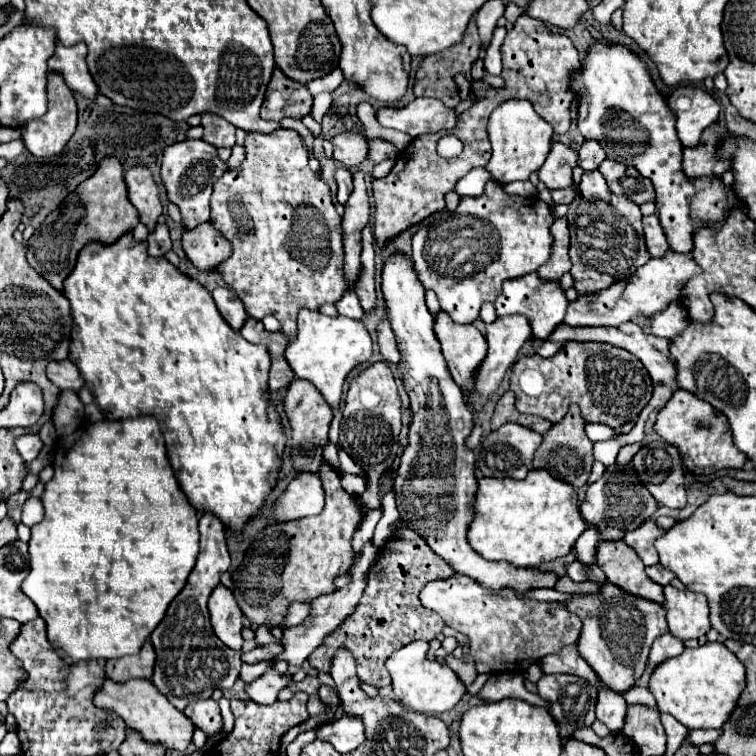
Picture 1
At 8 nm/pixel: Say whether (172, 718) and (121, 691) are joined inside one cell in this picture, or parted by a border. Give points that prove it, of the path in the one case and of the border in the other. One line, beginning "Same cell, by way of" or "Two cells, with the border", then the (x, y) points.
Same cell, by way of (149, 705)

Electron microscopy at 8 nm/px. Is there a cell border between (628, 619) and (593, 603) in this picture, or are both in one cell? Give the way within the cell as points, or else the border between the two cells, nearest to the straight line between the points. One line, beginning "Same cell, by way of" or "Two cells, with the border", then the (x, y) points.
Same cell, by way of (611, 606)

